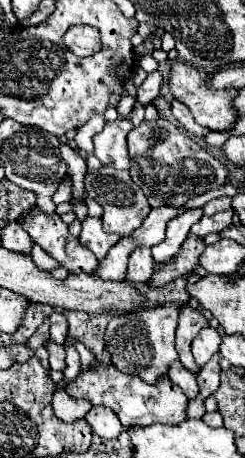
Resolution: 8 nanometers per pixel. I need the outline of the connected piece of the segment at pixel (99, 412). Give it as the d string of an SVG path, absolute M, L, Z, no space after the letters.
M93 407L85 415L85 421L91 425L93 433L99 435L105 441L117 439L121 435L121 431L123 431L123 425L121 425L119 417L111 409L107 409L107 407Z

